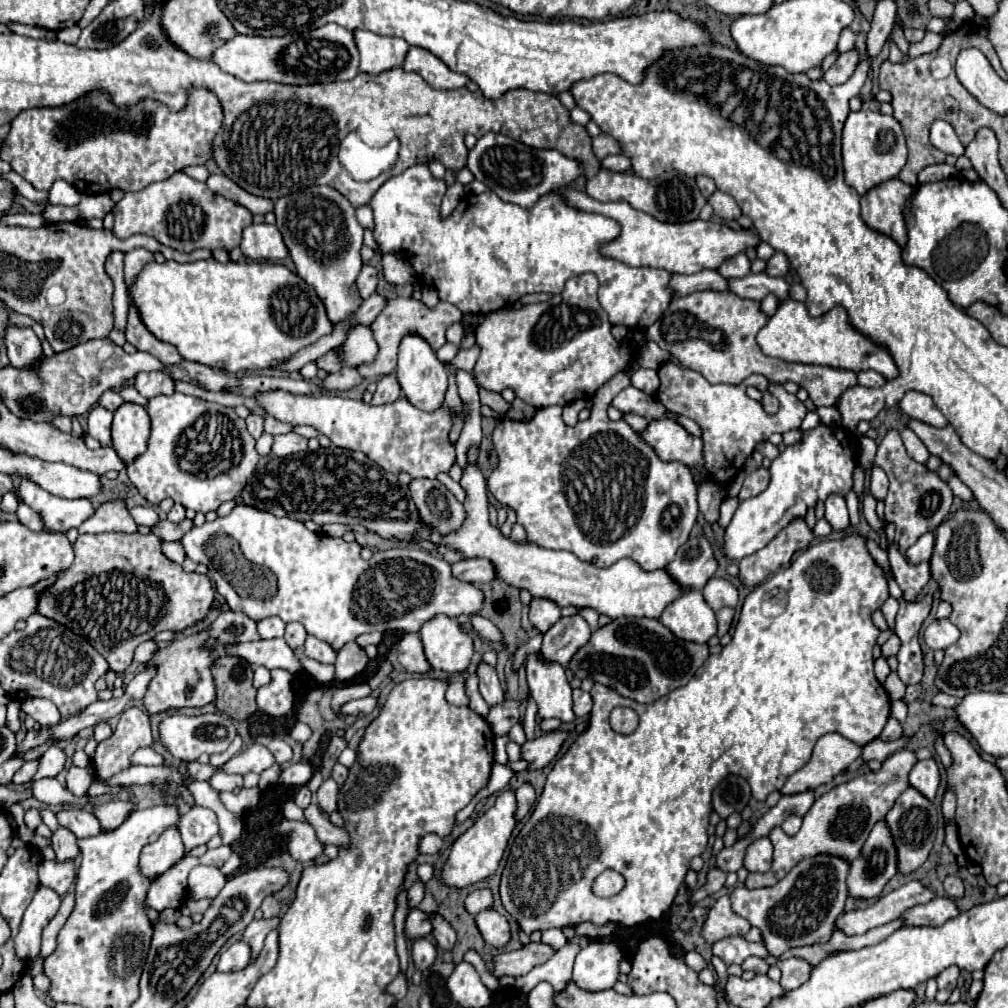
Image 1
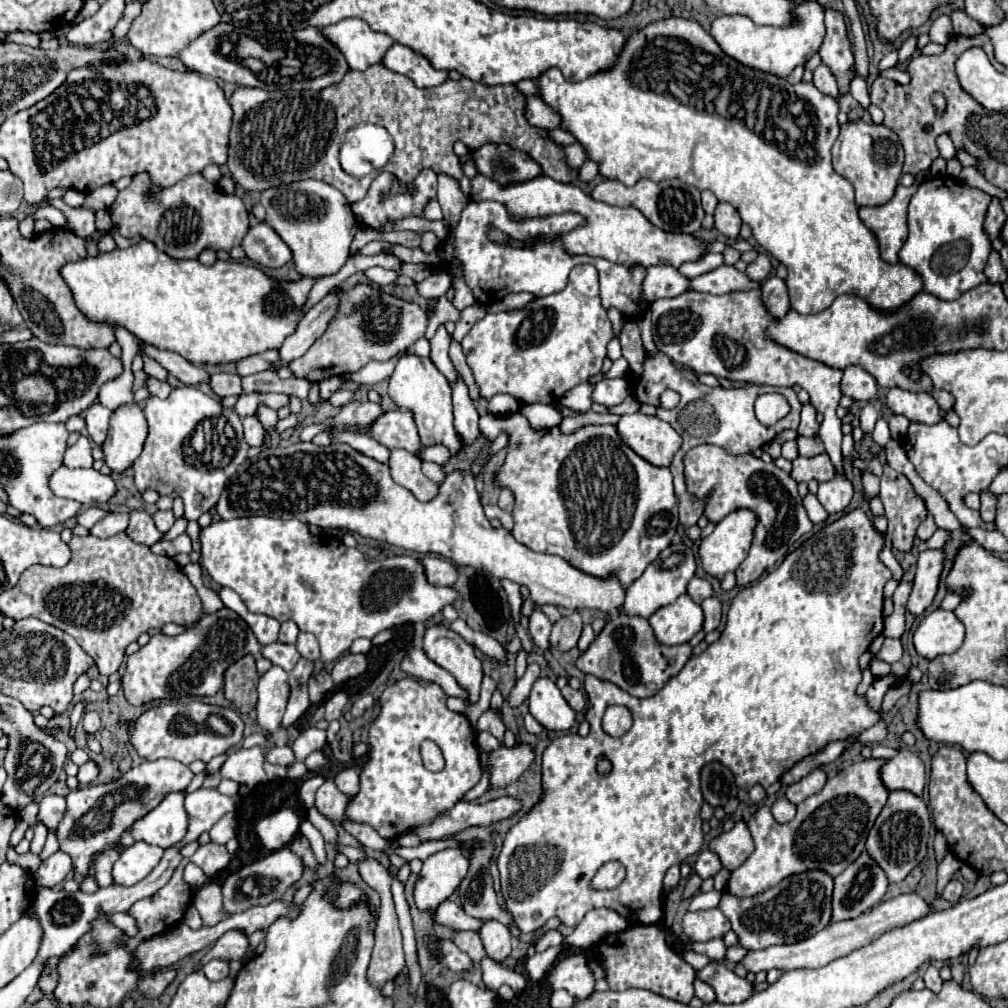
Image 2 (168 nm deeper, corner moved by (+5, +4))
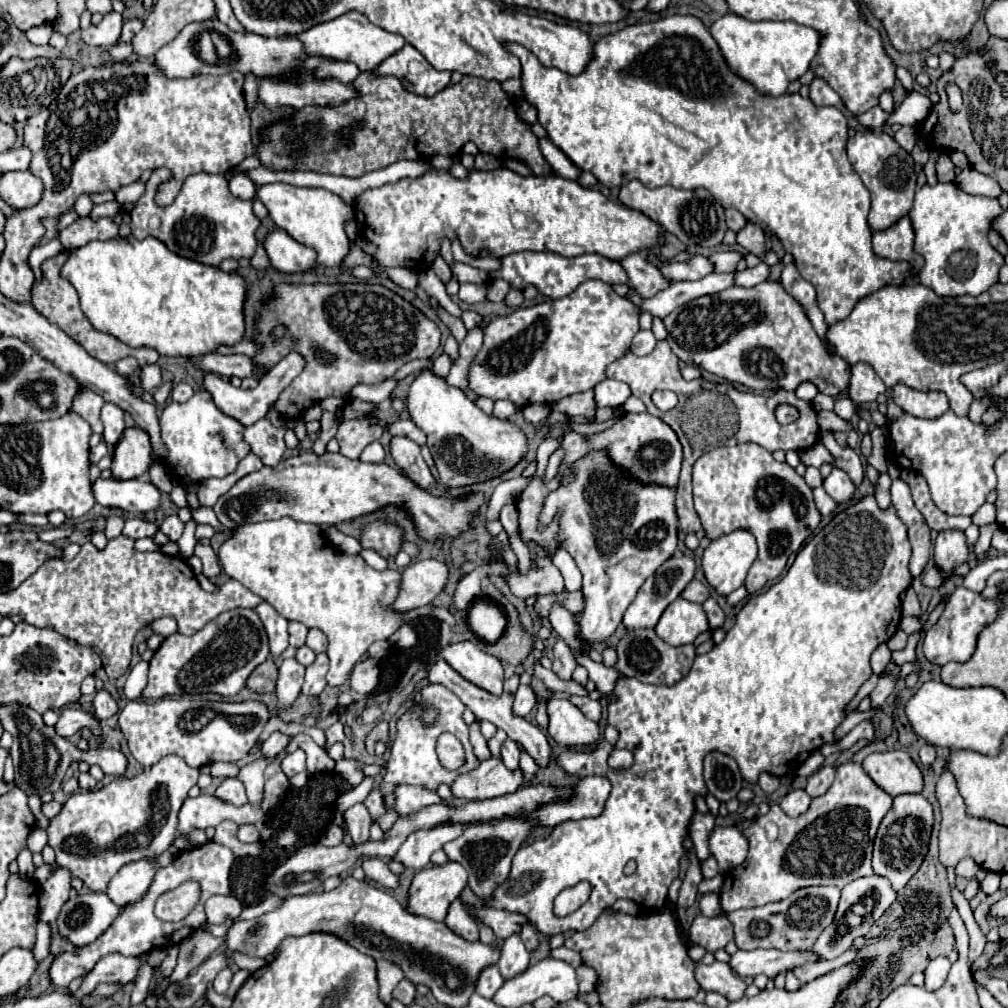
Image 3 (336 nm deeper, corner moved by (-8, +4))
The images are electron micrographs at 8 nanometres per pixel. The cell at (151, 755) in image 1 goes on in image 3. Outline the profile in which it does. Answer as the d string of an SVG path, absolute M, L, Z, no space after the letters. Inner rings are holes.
M64 709L60 713L60 721L56 723L56 731L62 735L62 737L72 737L74 733L78 733L82 727L90 727L94 737L98 741L104 741L102 739L102 727L98 723L98 719L92 715L92 713L86 713L82 709Z

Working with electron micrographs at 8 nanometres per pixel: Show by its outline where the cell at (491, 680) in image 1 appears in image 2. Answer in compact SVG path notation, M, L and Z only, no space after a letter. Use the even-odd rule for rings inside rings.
M487 709L481 719L477 721L477 729L479 731L489 731L491 735L495 735L499 741L503 741L503 733L505 733L505 725L501 721L501 713L493 713L491 709Z

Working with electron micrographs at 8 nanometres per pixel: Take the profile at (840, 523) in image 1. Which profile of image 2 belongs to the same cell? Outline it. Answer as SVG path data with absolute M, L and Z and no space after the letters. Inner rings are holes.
M839 473L835 475L835 479L819 483L817 499L827 509L827 513L841 513L849 505L851 497L853 497L853 485L847 477Z

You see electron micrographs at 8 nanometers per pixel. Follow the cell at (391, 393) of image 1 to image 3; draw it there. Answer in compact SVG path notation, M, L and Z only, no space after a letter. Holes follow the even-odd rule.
M374 415L362 417L362 419L350 419L340 421L336 439L340 443L340 453L350 459L358 459L364 447L372 441L378 441L384 433L386 423Z

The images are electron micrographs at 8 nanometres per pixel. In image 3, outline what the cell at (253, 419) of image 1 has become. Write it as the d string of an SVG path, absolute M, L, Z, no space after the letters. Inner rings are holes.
M260 419L254 425L246 427L244 439L250 443L252 453L256 453L264 465L272 465L278 463L284 455L284 431L286 427L276 429L268 419Z

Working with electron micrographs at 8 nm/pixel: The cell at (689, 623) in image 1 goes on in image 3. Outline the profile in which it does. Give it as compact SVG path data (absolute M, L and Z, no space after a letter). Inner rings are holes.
M678 597L674 603L670 603L660 617L656 625L656 633L668 643L668 645L688 645L694 643L694 639L708 631L708 617L700 603L686 601Z

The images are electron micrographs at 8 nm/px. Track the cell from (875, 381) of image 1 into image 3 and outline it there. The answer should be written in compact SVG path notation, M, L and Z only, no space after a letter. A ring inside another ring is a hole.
M868 363L852 365L852 379L848 389L850 399L854 403L868 403L868 401L876 401L880 393L886 393L886 385L874 373L874 369Z

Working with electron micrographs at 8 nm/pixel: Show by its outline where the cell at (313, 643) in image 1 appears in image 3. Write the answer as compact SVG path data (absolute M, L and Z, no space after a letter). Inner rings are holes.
M310 629L308 639L306 639L306 645L308 645L314 653L324 653L326 647L328 647L328 641L326 641L326 635L324 635L320 629Z

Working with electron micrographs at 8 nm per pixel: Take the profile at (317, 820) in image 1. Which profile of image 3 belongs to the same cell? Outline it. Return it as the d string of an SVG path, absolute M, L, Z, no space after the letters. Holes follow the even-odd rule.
M384 959L378 961L378 985L380 985L380 999L388 1005L392 1001L394 987L404 979L404 973L398 965L388 963Z

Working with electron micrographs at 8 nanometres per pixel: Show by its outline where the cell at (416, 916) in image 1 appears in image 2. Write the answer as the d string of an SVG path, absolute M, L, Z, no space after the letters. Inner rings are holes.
M445 901L439 905L439 909L435 911L435 917L441 925L449 927L449 929L469 929L469 931L479 931L483 927L481 919L469 917L459 905L455 905L453 901Z

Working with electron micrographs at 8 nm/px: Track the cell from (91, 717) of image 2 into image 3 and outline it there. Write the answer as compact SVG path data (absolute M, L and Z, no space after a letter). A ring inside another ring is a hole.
M96 691L96 697L94 697L94 715L102 721L102 719L108 719L112 717L116 711L118 711L118 705L116 701L106 693L106 691Z

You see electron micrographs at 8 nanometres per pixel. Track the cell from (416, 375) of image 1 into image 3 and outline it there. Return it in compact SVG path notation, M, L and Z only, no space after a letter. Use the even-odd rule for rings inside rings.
M430 369L422 371L412 381L408 397L406 397L406 407L410 411L412 421L426 433L426 437L428 437L426 445L428 445L434 461L436 461L440 481L448 487L472 485L472 483L480 483L480 481L498 477L500 473L514 467L520 461L520 457L524 457L524 453L526 453L526 437L516 425L512 425L510 421L498 419L498 417L484 415L484 411L478 409L472 399L468 399L460 389L450 387L446 383L446 379L434 375Z

